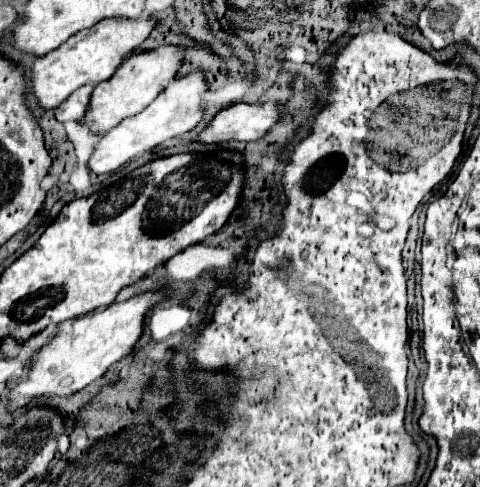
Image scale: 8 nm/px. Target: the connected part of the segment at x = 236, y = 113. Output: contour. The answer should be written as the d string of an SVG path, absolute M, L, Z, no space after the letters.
M265 102L261 106L233 104L215 114L215 118L197 134L199 144L221 144L229 140L259 140L281 118L279 106Z

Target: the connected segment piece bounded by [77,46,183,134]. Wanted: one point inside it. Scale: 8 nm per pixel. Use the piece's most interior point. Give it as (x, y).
(135, 83)

